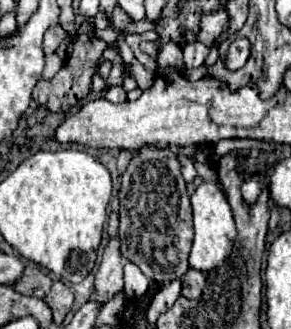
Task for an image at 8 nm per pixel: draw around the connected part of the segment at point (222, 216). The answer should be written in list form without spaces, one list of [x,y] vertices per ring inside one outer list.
[[[200,183],[192,193],[192,207],[194,207],[194,245],[190,253],[190,267],[198,271],[212,271],[218,265],[226,263],[226,257],[232,253],[234,237],[236,237],[236,225],[232,217],[232,209],[228,205],[228,199],[214,183]]]

